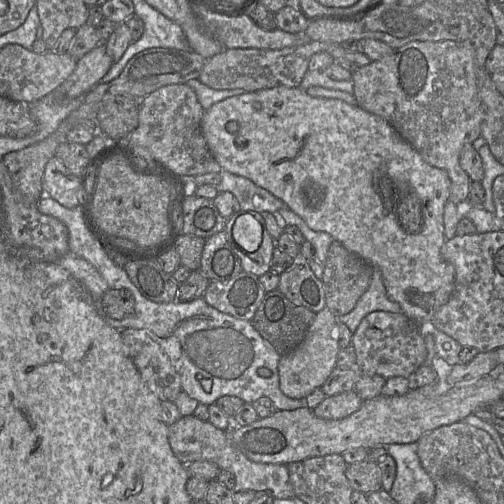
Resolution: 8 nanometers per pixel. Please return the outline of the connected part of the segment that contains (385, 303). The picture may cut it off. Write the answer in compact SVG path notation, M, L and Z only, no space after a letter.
M374 269L370 285L360 297L354 309L348 314L337 318L338 321L347 325L354 332L362 319L375 311L401 312L400 305L389 298L381 272L378 269Z

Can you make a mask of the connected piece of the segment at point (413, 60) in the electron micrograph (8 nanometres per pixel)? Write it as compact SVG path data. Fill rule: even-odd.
M452 40L409 42L380 60L358 67L352 73L351 80L357 105L386 120L425 162L448 173L451 181L449 201L462 207L469 205L472 181L460 166L460 153L466 144L472 144L481 136L484 120L484 108L478 94L475 74L475 50L472 44Z

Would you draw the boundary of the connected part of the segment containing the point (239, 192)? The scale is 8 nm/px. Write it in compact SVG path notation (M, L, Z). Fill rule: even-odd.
M221 171L221 182L216 188L218 192L231 192L237 198L242 211L277 213L287 207L282 200L266 189L228 171Z

